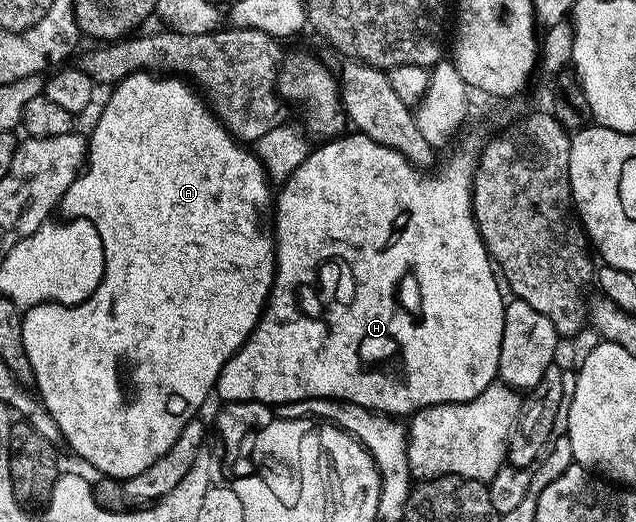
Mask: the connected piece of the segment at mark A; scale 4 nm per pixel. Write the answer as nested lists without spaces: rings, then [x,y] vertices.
[[[135,72],[128,78],[122,79],[116,85],[111,87],[112,95],[108,98],[108,103],[100,110],[100,115],[96,118],[96,123],[92,126],[92,135],[89,133],[86,138],[86,165],[81,169],[79,175],[72,181],[72,186],[66,188],[63,199],[56,206],[55,217],[64,224],[82,225],[83,227],[91,227],[96,232],[98,240],[100,240],[100,254],[102,254],[102,270],[104,275],[98,284],[98,288],[88,299],[77,306],[64,306],[61,302],[46,301],[39,302],[36,306],[27,307],[23,311],[24,319],[22,320],[22,344],[26,344],[26,356],[30,356],[30,368],[34,368],[34,376],[36,377],[35,389],[38,392],[38,398],[43,403],[48,414],[57,422],[63,441],[68,444],[69,448],[77,454],[84,462],[89,462],[96,474],[117,480],[127,480],[138,476],[138,472],[150,468],[150,464],[154,464],[154,460],[158,460],[158,456],[162,456],[174,444],[174,440],[178,440],[178,436],[182,432],[182,428],[186,428],[186,424],[190,419],[197,417],[204,406],[204,401],[215,391],[216,381],[222,372],[222,368],[235,354],[244,347],[244,342],[256,329],[260,323],[260,315],[264,312],[264,307],[268,304],[268,293],[272,291],[272,279],[274,277],[274,194],[270,189],[268,175],[265,174],[262,164],[257,160],[255,153],[247,145],[234,144],[232,134],[220,119],[217,118],[209,107],[208,102],[198,93],[195,94],[193,87],[187,81],[181,80],[176,76],[157,76],[152,72]]]

